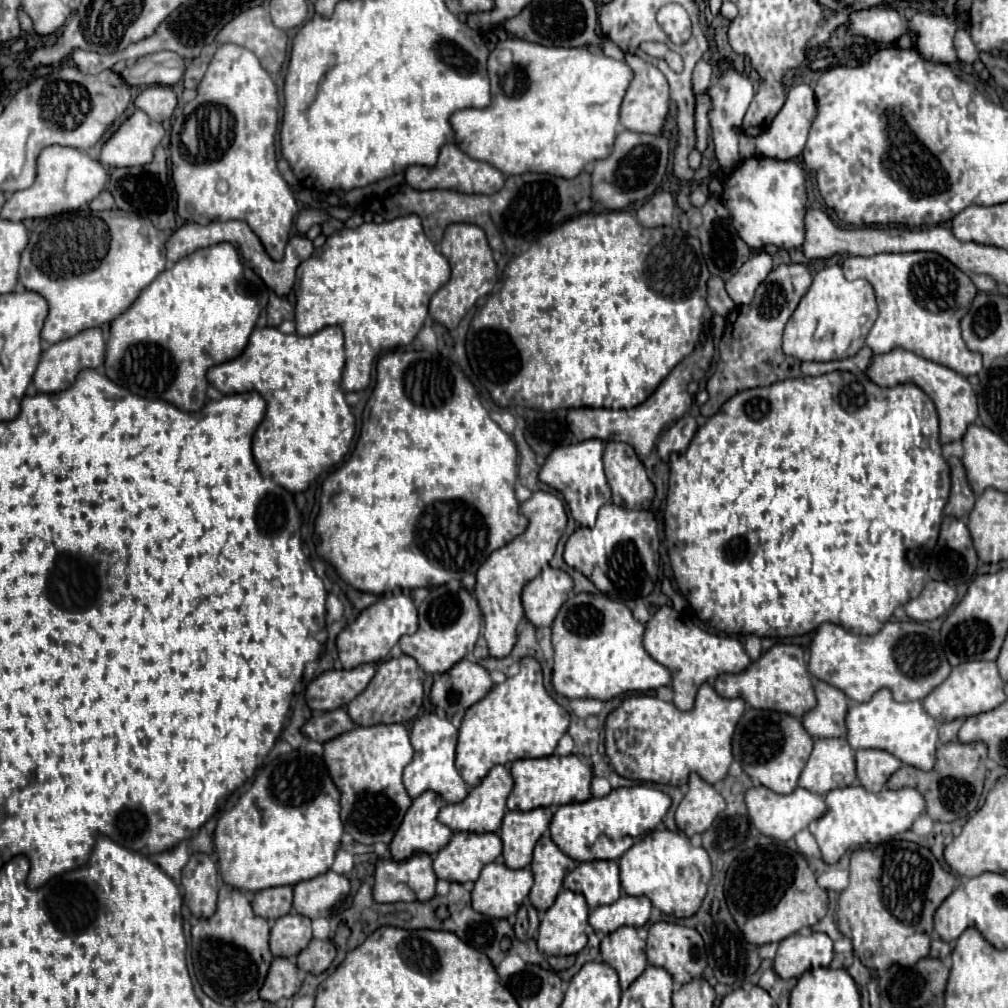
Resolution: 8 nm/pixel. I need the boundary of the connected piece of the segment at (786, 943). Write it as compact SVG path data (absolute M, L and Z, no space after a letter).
M796 933L780 941L774 957L774 971L782 979L792 979L808 969L828 967L832 957L832 939L826 933Z

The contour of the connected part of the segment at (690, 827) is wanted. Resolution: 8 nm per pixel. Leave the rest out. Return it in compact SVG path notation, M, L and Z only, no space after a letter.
M696 773L690 775L688 787L690 789L676 811L676 825L680 831L692 837L694 833L704 833L710 829L718 813L724 811L726 801L710 783L706 783Z

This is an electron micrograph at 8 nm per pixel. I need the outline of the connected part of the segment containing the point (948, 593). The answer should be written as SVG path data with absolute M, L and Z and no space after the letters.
M928 581L922 593L906 603L906 613L914 621L934 621L946 615L956 601L956 591L942 581Z

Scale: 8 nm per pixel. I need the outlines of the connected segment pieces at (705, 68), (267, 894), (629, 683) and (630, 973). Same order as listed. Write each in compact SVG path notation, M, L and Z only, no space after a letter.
M702 59L696 63L694 67L694 75L692 75L692 83L694 83L694 93L702 93L710 87L710 81L712 81L712 75L714 75L714 67Z
M272 887L258 891L252 899L254 913L268 921L276 921L282 915L288 915L292 909L292 887Z
M578 593L578 595L572 595L572 597L562 605L562 609L558 611L558 615L556 615L556 619L554 619L554 635L552 635L552 645L554 645L554 669L552 669L552 685L554 685L556 693L558 693L558 695L564 695L564 697L568 697L568 699L600 699L600 701L608 701L608 699L614 699L614 697L618 697L618 695L630 693L630 691L642 691L642 693L646 693L646 691L656 691L658 687L670 685L670 681L672 681L670 671L668 671L664 665L660 665L658 661L654 661L654 659L646 653L646 649L644 649L644 645L642 645L644 631L646 631L646 627L644 627L640 621L634 619L632 611L630 611L622 601L614 601L614 599L606 597L604 593L596 593L596 595L592 595L592 593Z
M620 927L602 939L600 955L604 963L616 969L622 989L636 981L640 973L648 967L644 949L646 941L638 937L636 927Z

